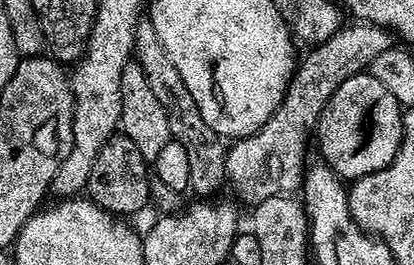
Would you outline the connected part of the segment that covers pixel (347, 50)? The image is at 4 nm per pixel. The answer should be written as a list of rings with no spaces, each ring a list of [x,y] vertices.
[[[343,24],[342,28],[336,31],[336,35],[307,48],[310,50],[307,51],[306,58],[303,61],[301,58],[297,62],[294,76],[291,77],[290,85],[286,88],[286,97],[280,103],[280,107],[276,107],[276,111],[270,116],[268,123],[264,123],[260,132],[254,133],[250,137],[239,137],[227,148],[226,181],[228,185],[234,188],[235,195],[233,194],[233,196],[239,202],[247,201],[247,206],[253,207],[260,204],[264,199],[293,194],[301,186],[303,176],[308,168],[306,125],[317,126],[318,117],[324,111],[328,99],[332,99],[336,87],[340,87],[340,83],[344,83],[344,79],[352,79],[352,75],[369,70],[376,55],[381,55],[384,51],[395,48],[395,34],[385,25],[353,24]]]

